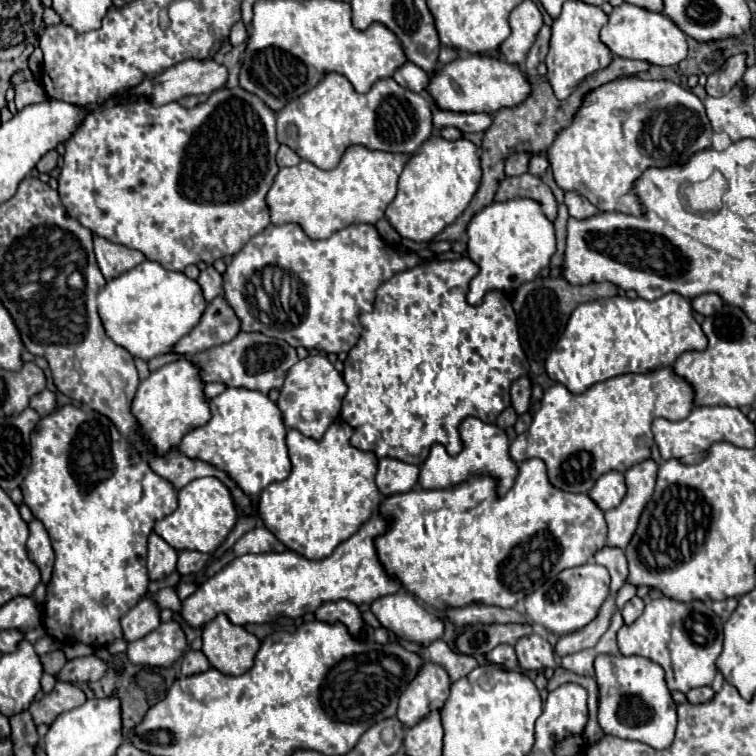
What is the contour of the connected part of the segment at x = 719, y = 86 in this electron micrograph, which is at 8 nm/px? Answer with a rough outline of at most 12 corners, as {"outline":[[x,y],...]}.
{"outline":[[744,52],[730,56],[708,76],[706,92],[724,96],[742,80]]}

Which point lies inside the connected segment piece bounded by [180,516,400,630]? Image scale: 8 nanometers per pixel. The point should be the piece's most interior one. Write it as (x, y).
(258, 588)

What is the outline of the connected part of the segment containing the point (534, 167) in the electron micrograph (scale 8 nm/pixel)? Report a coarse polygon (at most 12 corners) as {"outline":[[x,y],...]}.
{"outline":[[540,154],[532,156],[532,176],[544,178],[548,160]]}

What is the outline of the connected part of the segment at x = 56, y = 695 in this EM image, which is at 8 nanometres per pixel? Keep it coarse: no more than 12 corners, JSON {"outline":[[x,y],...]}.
{"outline":[[56,680],[54,690],[32,702],[34,724],[52,724],[58,714],[84,702],[78,686]]}

